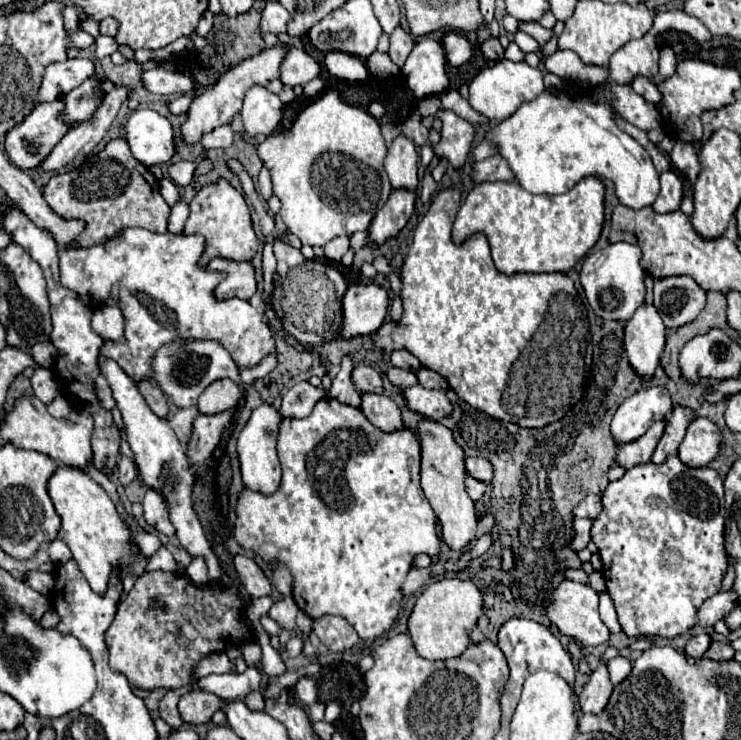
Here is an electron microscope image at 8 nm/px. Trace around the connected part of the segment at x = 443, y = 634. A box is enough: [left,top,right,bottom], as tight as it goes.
[407,578,481,660]

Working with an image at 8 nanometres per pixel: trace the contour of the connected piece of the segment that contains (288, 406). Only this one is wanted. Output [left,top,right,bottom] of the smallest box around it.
[279,382,325,418]

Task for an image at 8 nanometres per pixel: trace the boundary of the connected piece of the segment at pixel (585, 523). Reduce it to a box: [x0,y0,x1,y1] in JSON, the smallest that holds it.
[571,518,591,550]

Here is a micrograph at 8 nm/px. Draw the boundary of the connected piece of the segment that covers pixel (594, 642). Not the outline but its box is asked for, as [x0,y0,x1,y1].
[545,580,611,646]

